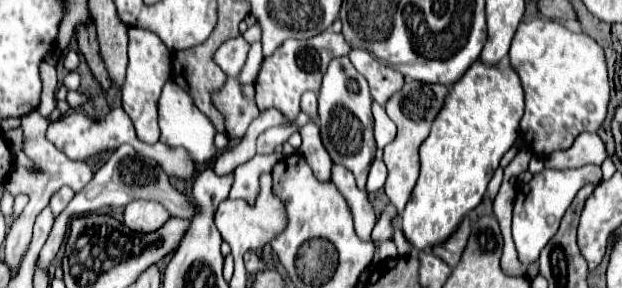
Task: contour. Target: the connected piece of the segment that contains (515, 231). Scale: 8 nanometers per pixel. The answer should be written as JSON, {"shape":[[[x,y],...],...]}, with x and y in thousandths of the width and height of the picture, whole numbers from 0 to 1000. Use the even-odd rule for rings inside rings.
{"shape":[[[939,573],[929,587],[907,587],[907,594],[871,587],[855,615],[852,635],[836,642],[823,733],[823,823],[839,920],[849,920],[865,899],[878,837],[884,837],[884,823],[891,823],[891,809],[897,802],[900,760],[916,719],[916,698],[923,691],[929,656],[949,628],[965,635],[965,622],[968,622],[968,594],[961,573]]]}

